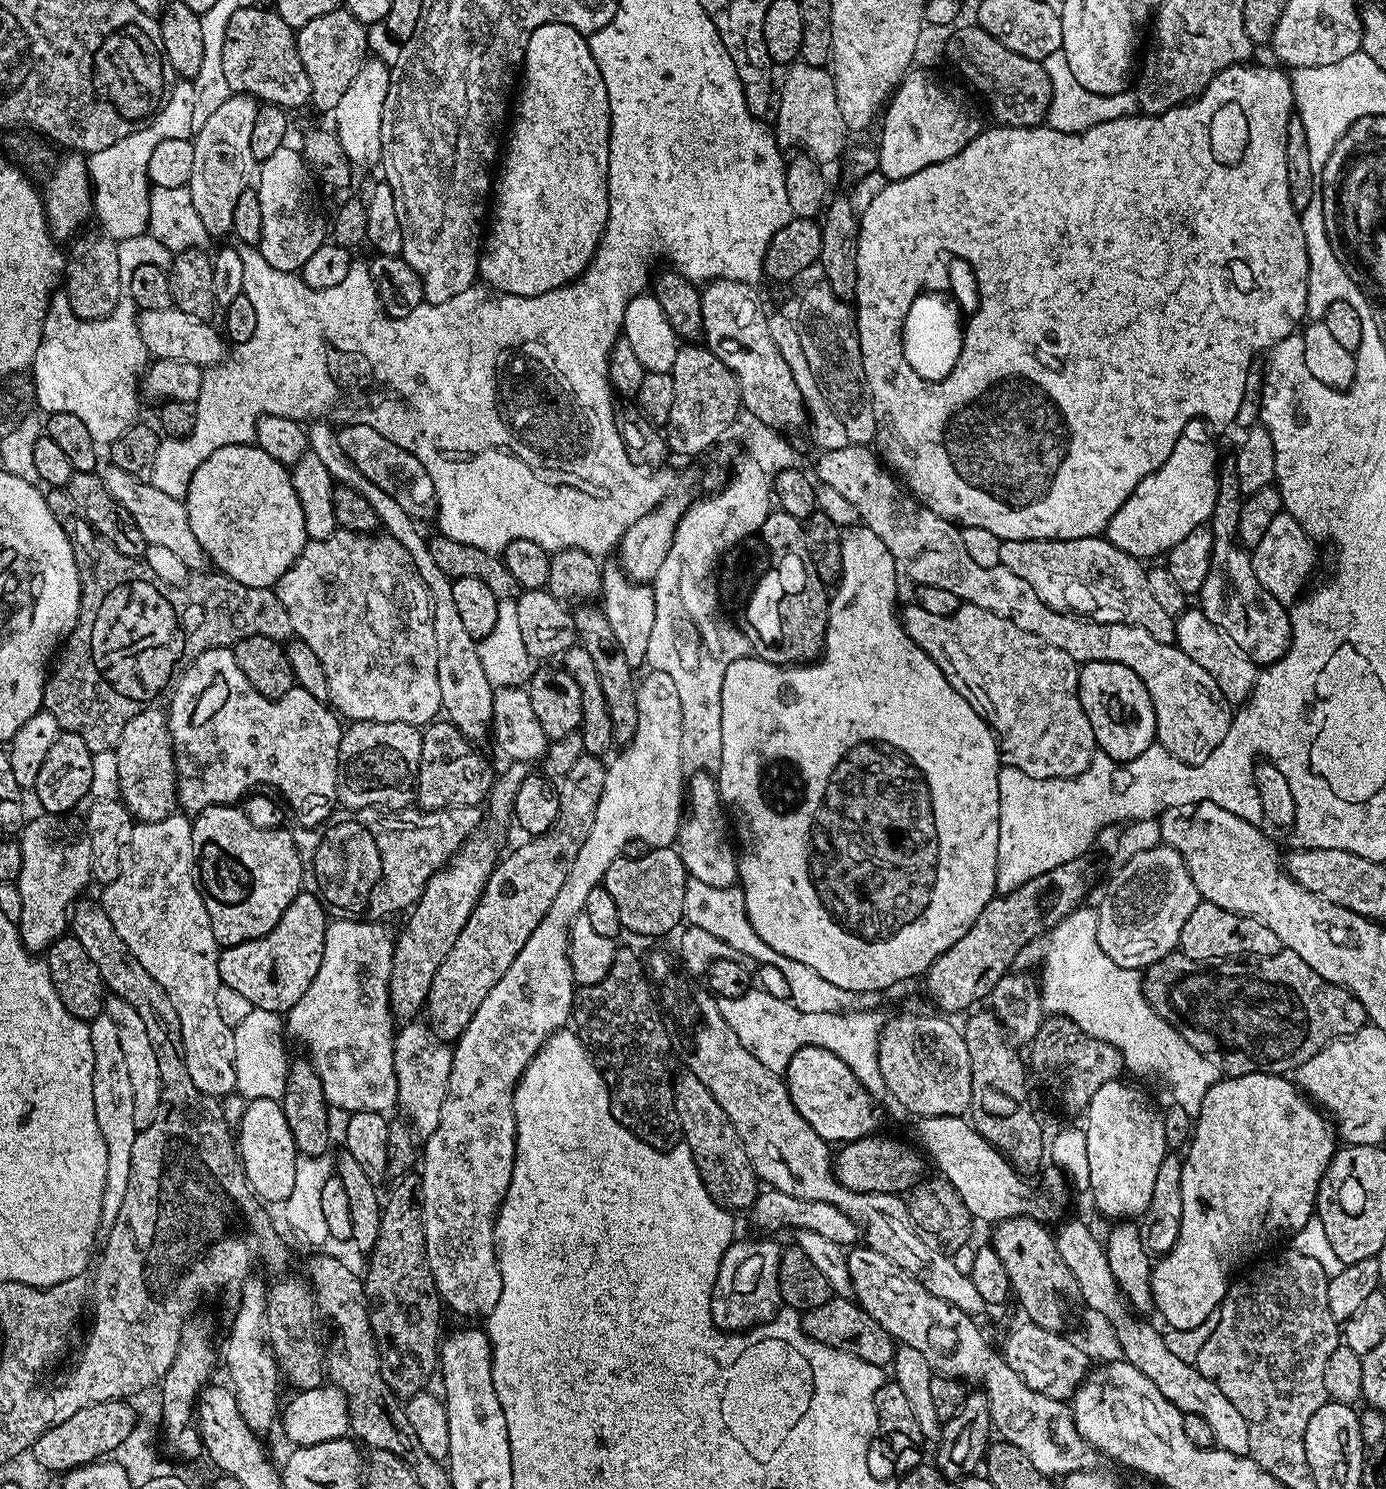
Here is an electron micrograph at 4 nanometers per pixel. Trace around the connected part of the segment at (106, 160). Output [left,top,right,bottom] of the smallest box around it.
[87,78,195,242]

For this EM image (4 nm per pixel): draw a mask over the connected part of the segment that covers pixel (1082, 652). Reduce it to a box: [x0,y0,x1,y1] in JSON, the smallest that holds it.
[815,444,1233,764]

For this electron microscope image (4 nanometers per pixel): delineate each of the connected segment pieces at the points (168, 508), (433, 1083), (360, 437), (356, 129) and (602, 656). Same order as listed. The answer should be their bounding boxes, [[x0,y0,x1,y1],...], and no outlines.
[[102,466,209,570],[394,1023,452,1137],[336,422,438,522],[334,56,391,168],[572,602,638,746]]

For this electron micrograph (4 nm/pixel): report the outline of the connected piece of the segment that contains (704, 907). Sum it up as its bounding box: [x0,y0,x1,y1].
[684,879,882,1014]

